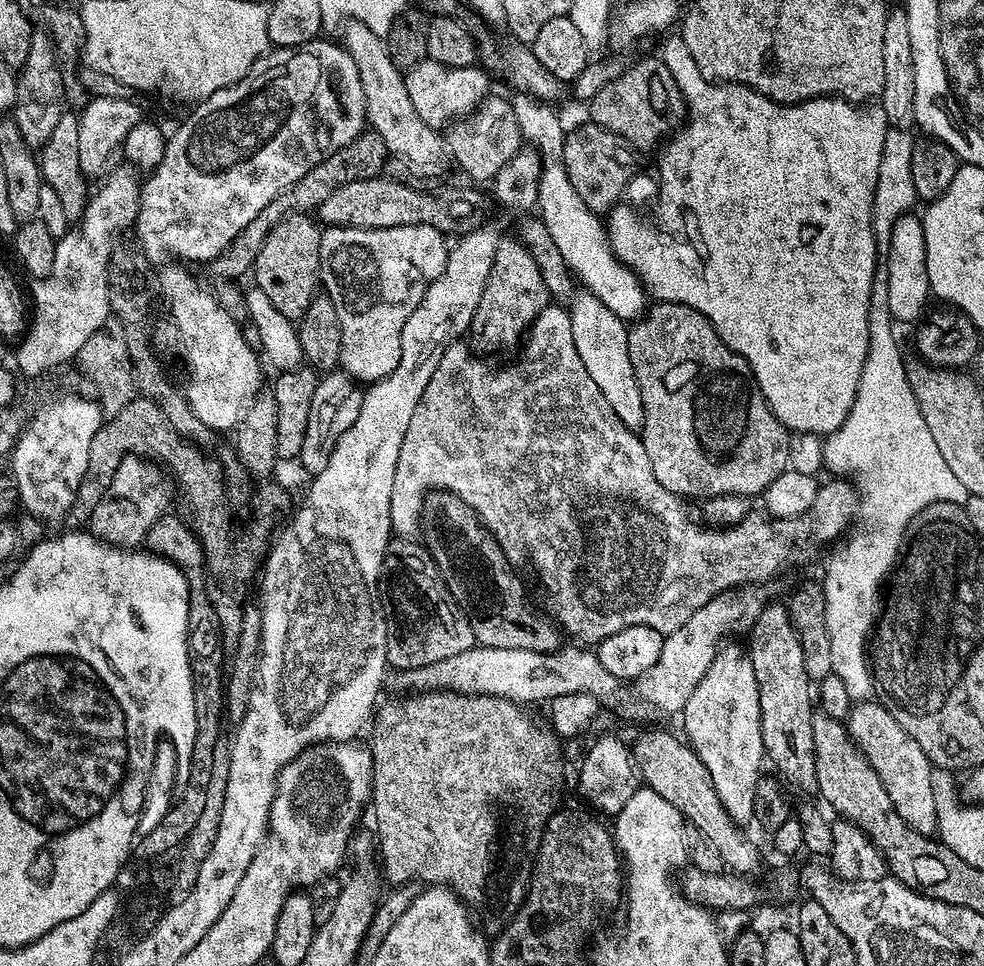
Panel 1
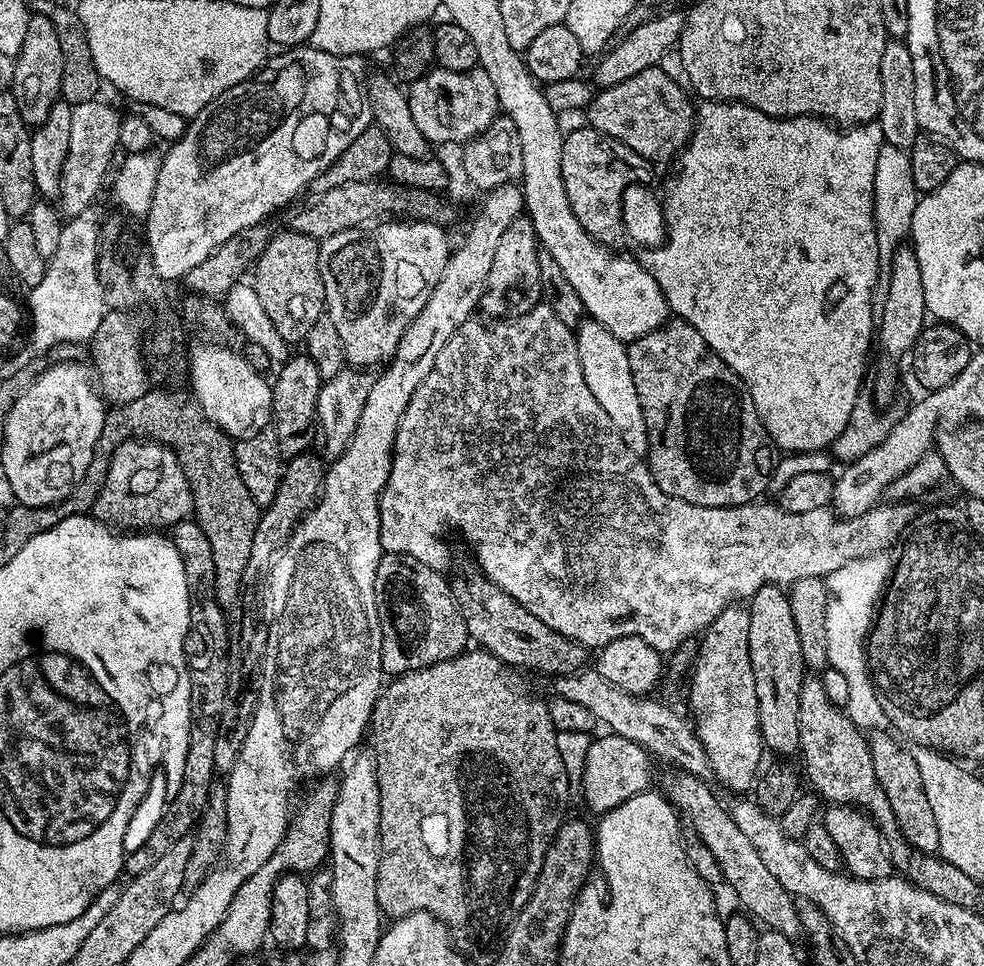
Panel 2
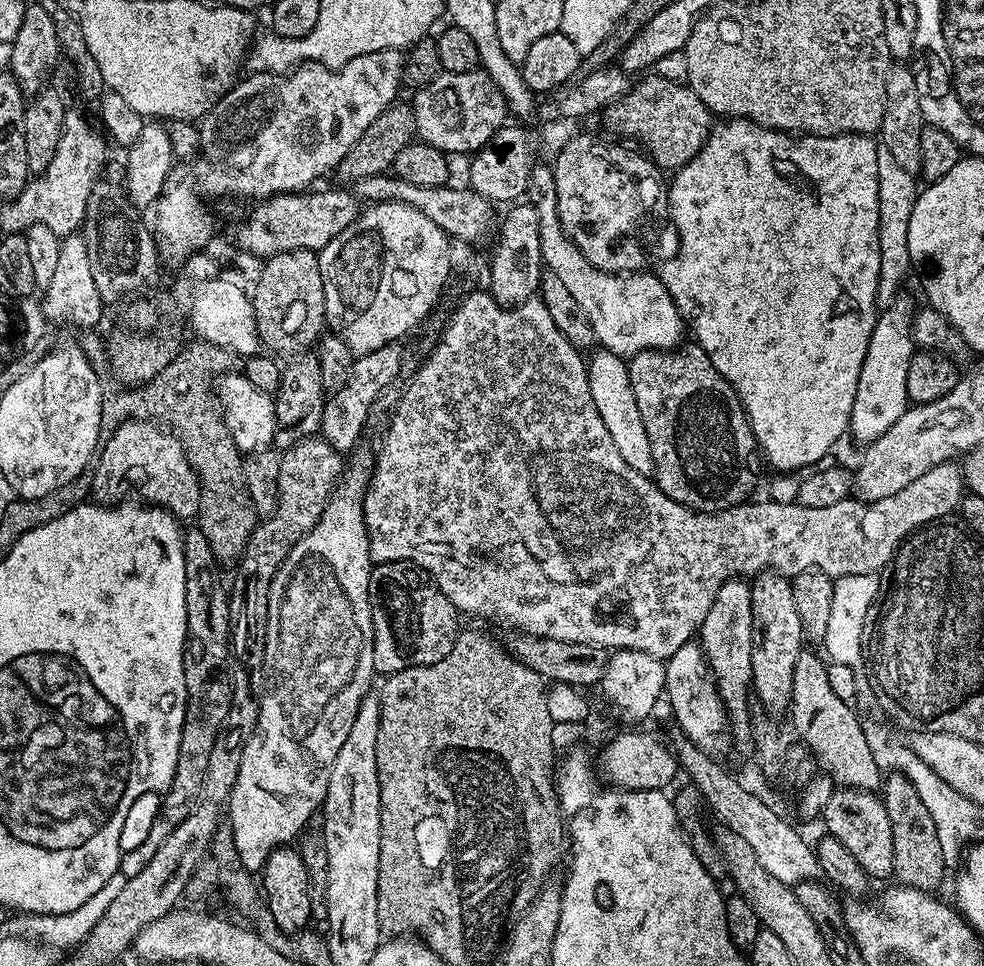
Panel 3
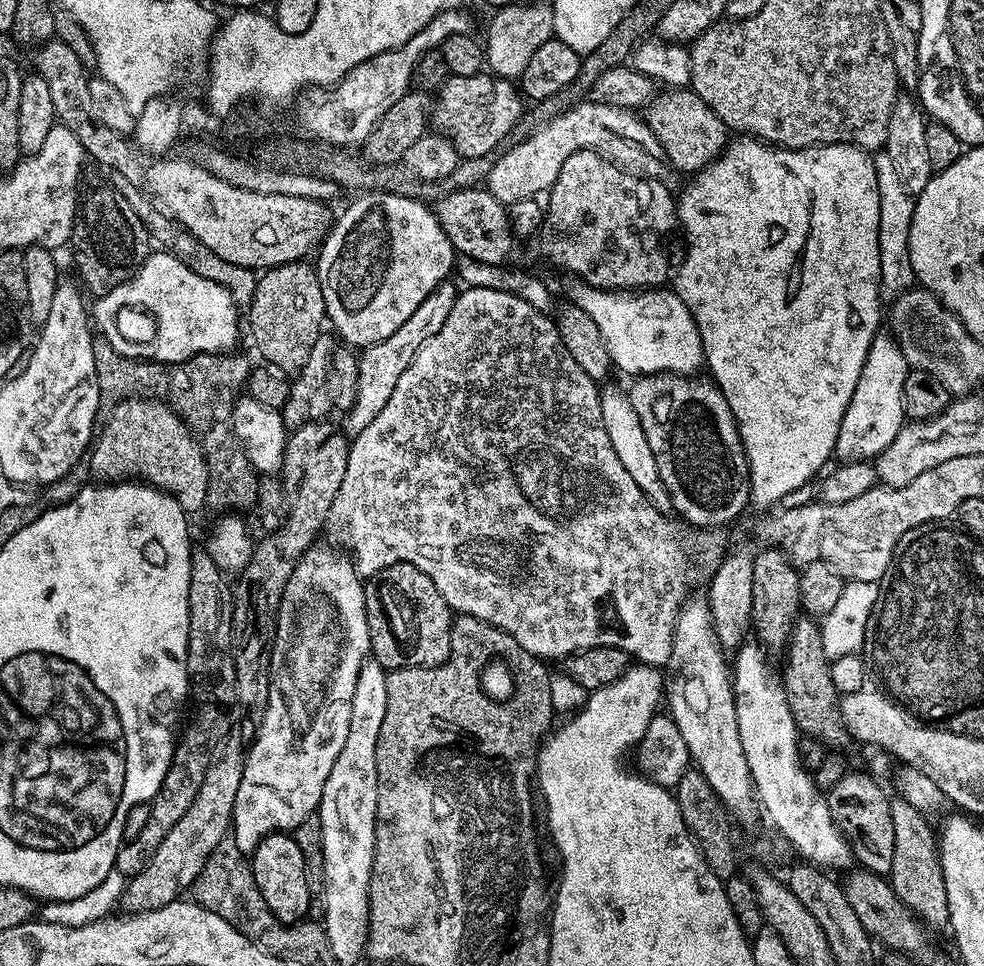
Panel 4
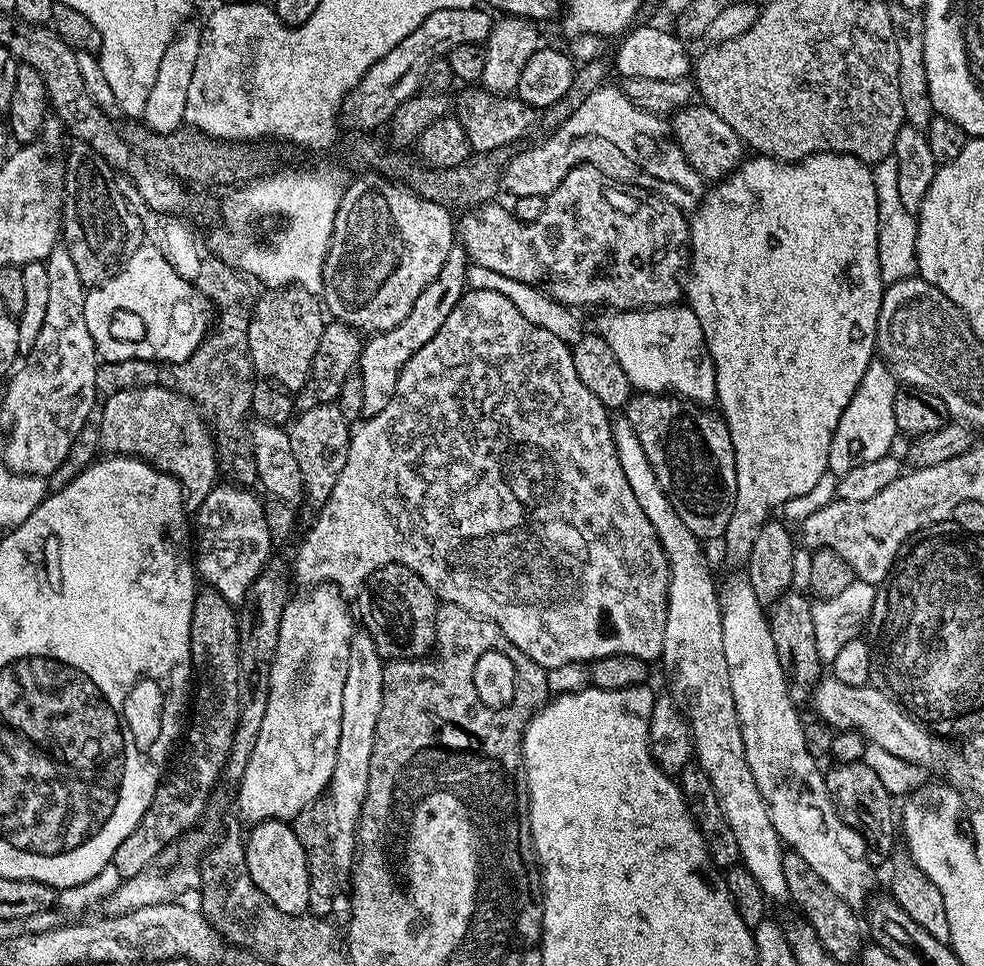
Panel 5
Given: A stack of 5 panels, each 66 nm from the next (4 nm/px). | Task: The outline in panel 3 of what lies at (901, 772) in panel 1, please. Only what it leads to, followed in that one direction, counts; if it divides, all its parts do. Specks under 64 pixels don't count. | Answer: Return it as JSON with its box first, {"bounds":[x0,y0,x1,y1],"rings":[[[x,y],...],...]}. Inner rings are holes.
{"bounds":[882,772,946,894],"rings":[[[893,772],[883,781],[882,799],[886,806],[886,814],[890,814],[890,830],[894,834],[892,870],[895,879],[900,879],[897,881],[903,887],[916,888],[929,894],[935,893],[935,888],[944,880],[946,863],[941,843],[938,842],[937,827],[934,826],[929,810],[926,810],[925,803],[918,798],[914,785],[901,772]]]}

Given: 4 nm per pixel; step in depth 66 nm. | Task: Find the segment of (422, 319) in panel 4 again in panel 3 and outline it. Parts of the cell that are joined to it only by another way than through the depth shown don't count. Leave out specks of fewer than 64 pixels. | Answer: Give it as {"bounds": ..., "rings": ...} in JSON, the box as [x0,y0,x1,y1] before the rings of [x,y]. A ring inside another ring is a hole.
{"bounds":[319,342,404,454],"rings":[[[400,342],[387,344],[382,346],[382,350],[374,350],[365,356],[356,356],[345,384],[325,399],[319,435],[326,442],[330,442],[334,450],[341,454],[353,451],[351,448],[359,442],[376,399],[400,376],[400,367],[404,364],[404,346]]]}

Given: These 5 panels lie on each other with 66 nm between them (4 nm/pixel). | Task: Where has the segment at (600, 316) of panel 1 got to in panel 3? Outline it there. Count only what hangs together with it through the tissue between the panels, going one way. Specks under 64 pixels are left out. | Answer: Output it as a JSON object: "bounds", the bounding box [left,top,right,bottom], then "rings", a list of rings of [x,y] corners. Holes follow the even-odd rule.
{"bounds":[586,350,656,477],"rings":[[[596,350],[592,354],[586,360],[590,398],[594,398],[594,406],[598,406],[598,414],[602,414],[602,422],[606,422],[606,430],[610,430],[610,438],[618,454],[622,454],[622,459],[629,466],[634,466],[638,474],[651,477],[656,471],[654,454],[650,454],[650,438],[646,438],[646,426],[642,426],[638,402],[634,402],[634,386],[630,386],[628,360],[607,350]]]}

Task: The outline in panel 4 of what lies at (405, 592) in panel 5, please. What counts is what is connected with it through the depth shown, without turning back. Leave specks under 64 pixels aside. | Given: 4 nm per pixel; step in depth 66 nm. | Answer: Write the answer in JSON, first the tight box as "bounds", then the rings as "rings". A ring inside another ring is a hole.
{"bounds":[364,564,452,668],"rings":[[[413,564],[386,566],[364,584],[364,605],[366,622],[370,634],[370,656],[385,668],[436,668],[445,664],[452,653],[452,607],[438,594],[438,586]]]}

